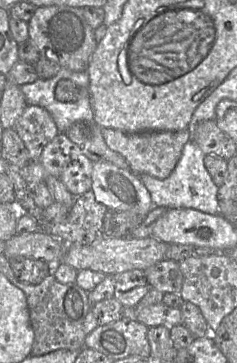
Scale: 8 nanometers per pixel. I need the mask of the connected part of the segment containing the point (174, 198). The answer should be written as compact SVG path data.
M188 141L183 147L178 163L167 178L158 179L148 174L140 174L139 178L148 190L153 206L168 209L190 208L210 215L220 215L217 199L218 187L205 168L203 158L201 149L193 141Z

